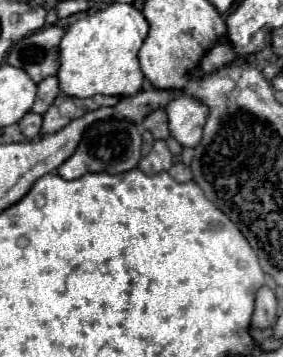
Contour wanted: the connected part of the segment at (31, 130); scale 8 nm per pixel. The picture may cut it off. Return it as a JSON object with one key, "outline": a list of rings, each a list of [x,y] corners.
{"outline":[[[29,112],[27,116],[23,116],[19,120],[19,128],[25,134],[25,138],[35,140],[39,136],[39,130],[41,130],[41,116],[35,114],[35,112]]]}

